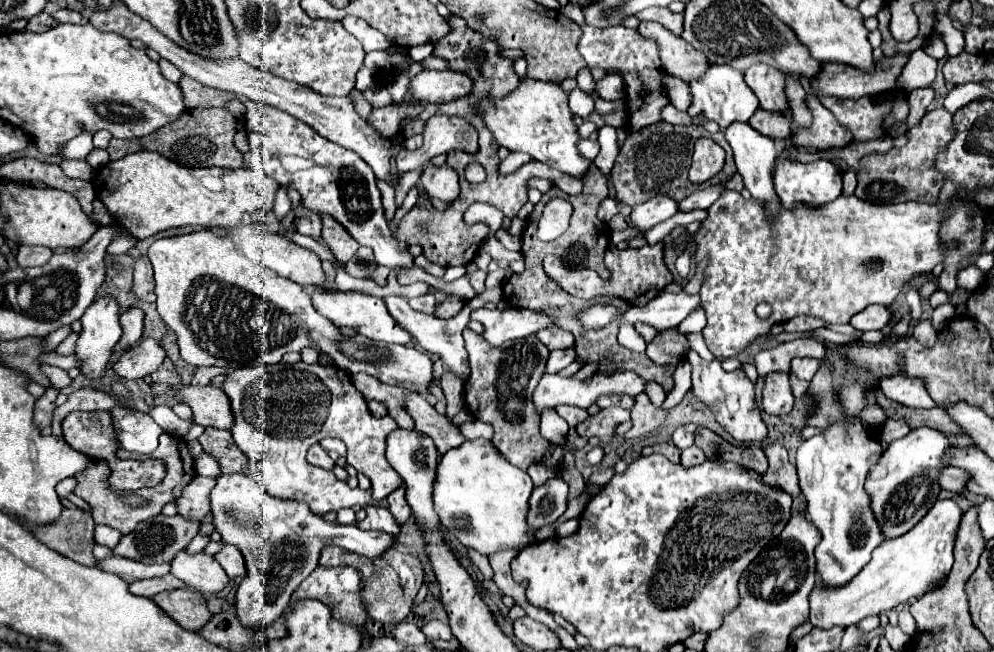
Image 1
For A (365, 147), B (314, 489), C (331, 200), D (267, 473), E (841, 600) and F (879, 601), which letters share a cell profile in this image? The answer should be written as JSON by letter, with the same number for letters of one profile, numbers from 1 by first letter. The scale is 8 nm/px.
{"A":1,"B":2,"C":3,"D":2,"E":4,"F":4}

